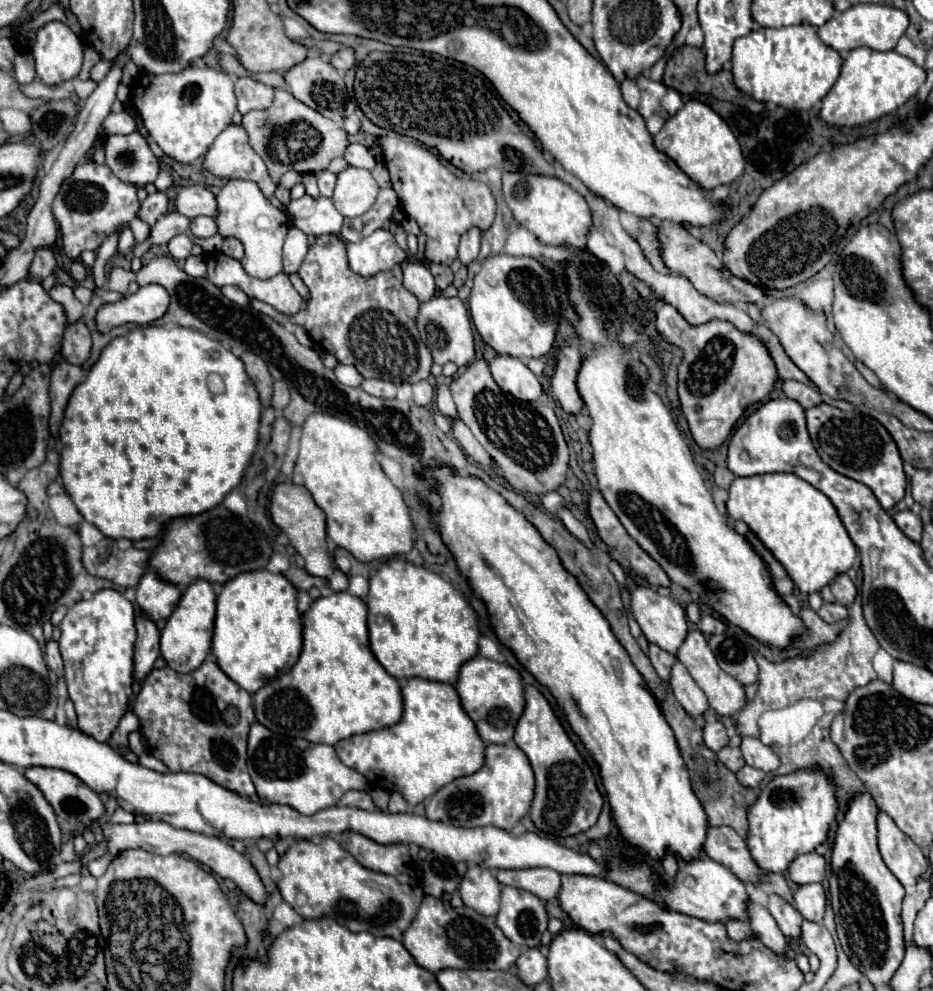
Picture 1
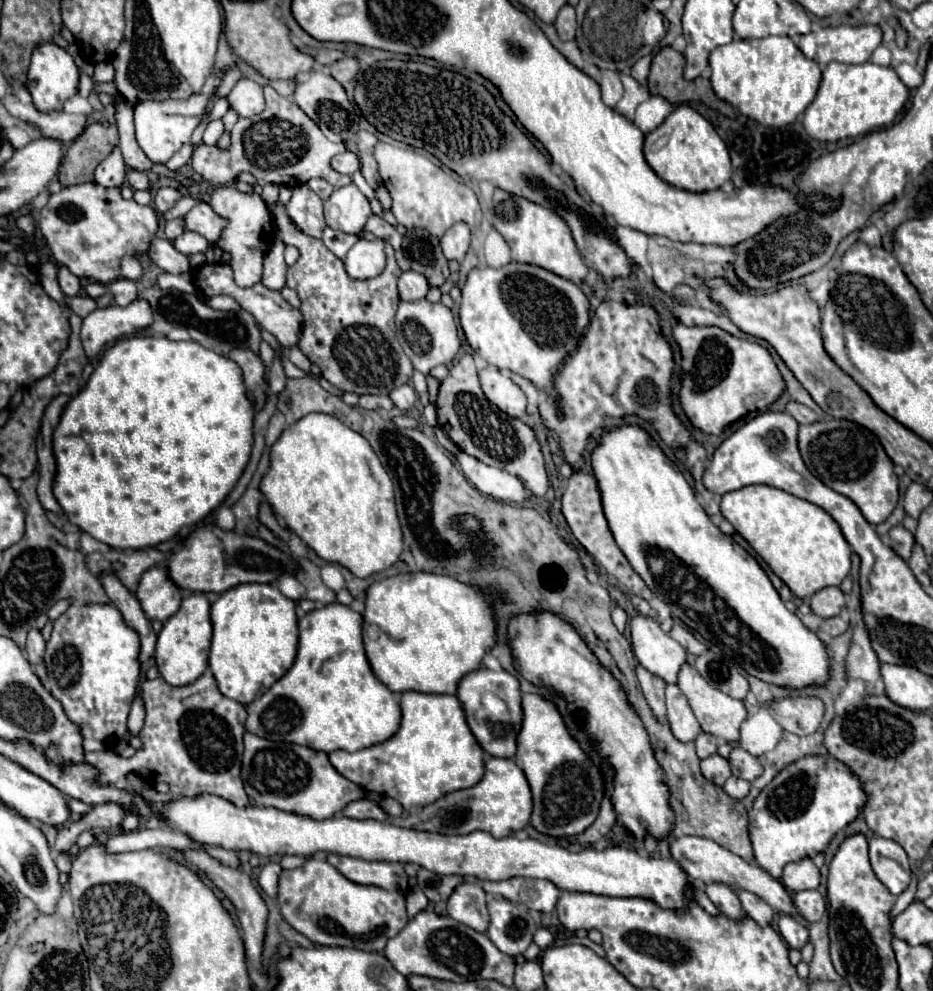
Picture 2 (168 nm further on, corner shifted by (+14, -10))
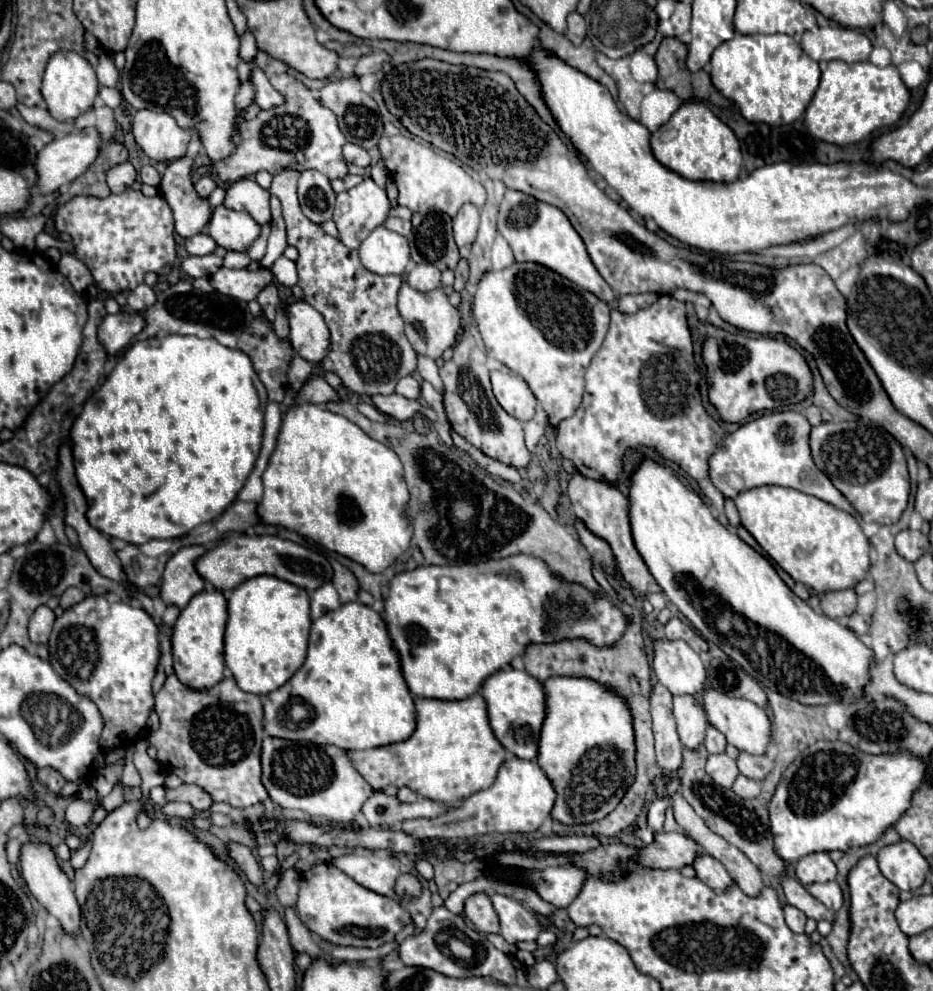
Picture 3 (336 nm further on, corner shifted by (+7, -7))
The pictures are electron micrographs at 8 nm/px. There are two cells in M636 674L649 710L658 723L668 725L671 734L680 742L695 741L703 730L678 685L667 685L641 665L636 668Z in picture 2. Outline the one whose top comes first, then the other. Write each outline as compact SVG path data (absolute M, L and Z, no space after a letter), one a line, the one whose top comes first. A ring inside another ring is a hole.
M641 665L636 668L636 674L653 717L656 717L660 725L667 725L667 709L665 706L665 688L667 684L654 674L648 673Z
M677 684L666 685L665 706L667 725L671 734L680 742L693 742L702 733L698 720L693 714L688 699Z

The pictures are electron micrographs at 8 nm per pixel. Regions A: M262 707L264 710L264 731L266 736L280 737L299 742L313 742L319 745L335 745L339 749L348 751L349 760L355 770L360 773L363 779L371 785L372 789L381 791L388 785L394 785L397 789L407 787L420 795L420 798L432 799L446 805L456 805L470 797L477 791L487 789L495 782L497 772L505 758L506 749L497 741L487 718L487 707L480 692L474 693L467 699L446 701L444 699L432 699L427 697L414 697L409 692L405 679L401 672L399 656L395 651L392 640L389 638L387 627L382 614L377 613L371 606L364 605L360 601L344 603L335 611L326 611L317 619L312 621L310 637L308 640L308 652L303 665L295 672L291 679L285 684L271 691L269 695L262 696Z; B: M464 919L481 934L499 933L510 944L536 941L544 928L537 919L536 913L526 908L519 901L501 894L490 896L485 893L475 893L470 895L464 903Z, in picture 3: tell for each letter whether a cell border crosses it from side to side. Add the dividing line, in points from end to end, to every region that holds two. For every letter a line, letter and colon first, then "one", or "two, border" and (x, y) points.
A: two, border (414, 697), (415, 726), (407, 738), (370, 748), (351, 749), (348, 752)
B: two, border (490, 896), (491, 905), (499, 922), (499, 932)

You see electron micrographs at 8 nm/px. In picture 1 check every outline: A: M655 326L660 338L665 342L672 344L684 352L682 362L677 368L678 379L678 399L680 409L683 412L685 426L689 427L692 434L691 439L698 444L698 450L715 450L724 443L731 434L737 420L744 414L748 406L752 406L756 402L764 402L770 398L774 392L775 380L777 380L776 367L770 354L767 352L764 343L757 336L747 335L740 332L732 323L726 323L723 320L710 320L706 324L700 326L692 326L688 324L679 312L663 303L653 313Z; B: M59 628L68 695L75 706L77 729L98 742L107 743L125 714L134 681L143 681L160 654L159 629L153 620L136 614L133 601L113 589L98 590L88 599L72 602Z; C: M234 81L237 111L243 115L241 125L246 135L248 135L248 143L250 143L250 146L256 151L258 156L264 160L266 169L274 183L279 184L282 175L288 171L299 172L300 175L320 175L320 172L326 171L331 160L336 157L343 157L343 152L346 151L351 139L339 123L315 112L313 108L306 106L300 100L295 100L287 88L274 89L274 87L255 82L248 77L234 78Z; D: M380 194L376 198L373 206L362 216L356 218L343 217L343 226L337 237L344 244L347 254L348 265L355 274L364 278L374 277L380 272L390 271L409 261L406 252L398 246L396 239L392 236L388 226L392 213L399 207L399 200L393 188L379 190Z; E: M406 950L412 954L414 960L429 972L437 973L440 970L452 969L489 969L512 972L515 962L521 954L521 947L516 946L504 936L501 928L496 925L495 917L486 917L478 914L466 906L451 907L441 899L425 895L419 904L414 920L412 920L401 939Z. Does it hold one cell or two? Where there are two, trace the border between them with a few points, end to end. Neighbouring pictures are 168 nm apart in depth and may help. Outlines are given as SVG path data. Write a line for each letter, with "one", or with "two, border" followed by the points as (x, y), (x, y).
A: one
B: two, border (136, 614), (134, 617), (136, 637), (132, 656), (133, 681)
C: two, border (275, 89), (269, 106), (263, 109), (251, 109), (243, 115)
D: two, border (386, 227), (377, 229), (357, 241), (348, 241), (339, 235)
E: one

